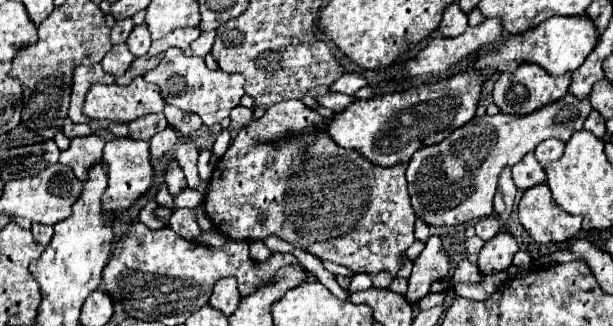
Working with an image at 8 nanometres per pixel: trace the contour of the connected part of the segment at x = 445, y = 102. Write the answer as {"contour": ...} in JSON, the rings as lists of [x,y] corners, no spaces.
{"contour":[[[553,16],[541,26],[507,38],[499,50],[481,54],[471,66],[455,72],[449,78],[413,86],[405,92],[393,92],[385,96],[373,96],[369,100],[355,100],[345,110],[335,112],[327,124],[331,140],[347,150],[357,150],[369,162],[377,166],[397,166],[409,162],[409,158],[423,146],[439,144],[453,130],[467,124],[481,100],[483,84],[501,72],[513,72],[517,66],[529,62],[543,66],[551,76],[561,76],[577,70],[581,62],[597,46],[597,28],[587,16]]]}

